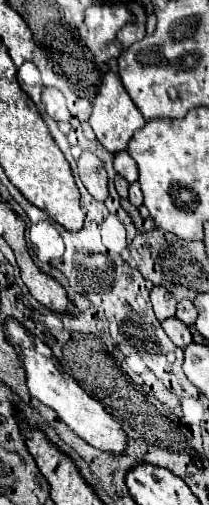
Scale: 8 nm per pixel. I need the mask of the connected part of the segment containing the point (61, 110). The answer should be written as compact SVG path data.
M45 87L43 95L41 95L41 101L43 101L49 117L53 117L55 121L69 121L69 111L67 111L67 105L65 105L65 97L59 89Z

